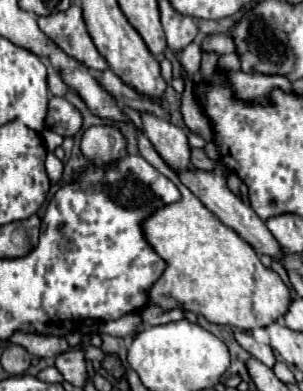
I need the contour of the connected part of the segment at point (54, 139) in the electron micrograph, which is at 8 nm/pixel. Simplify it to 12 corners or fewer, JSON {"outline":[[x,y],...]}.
{"outline":[[42,130],[40,136],[50,152],[62,144],[62,136],[52,130]]}

